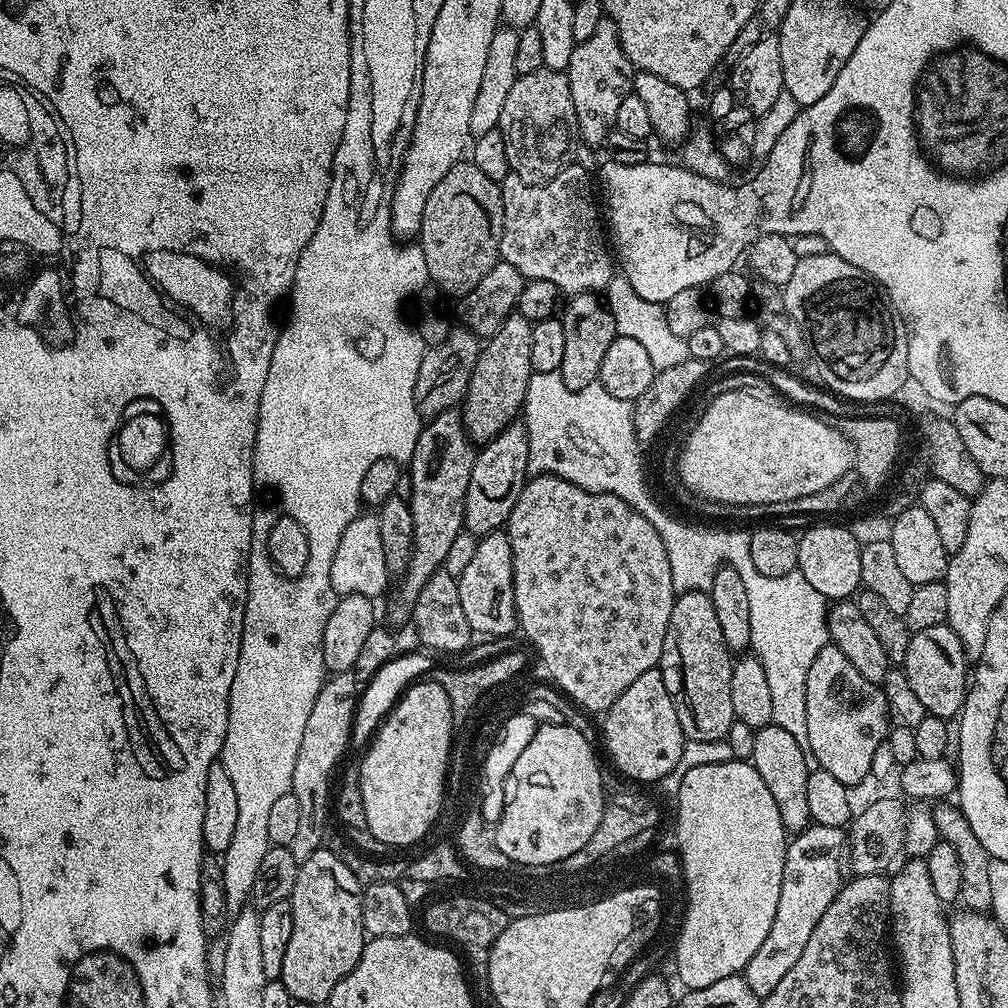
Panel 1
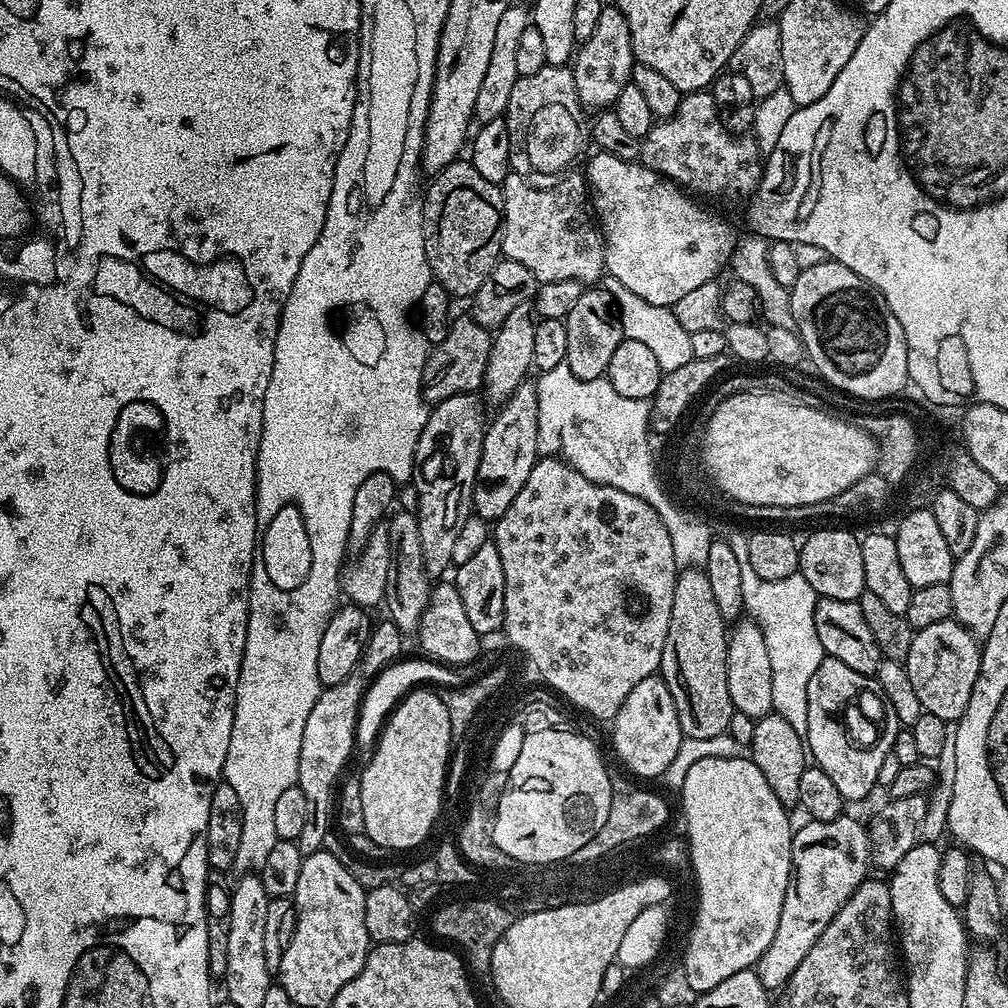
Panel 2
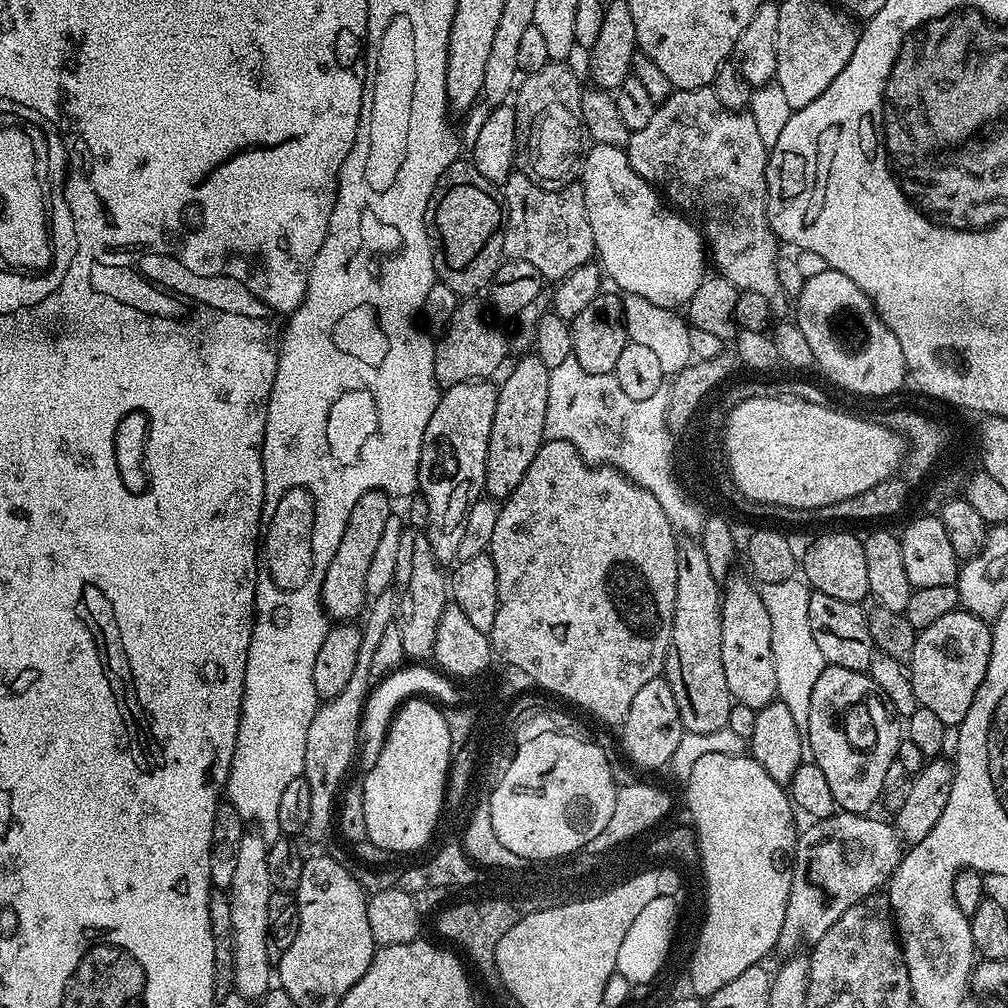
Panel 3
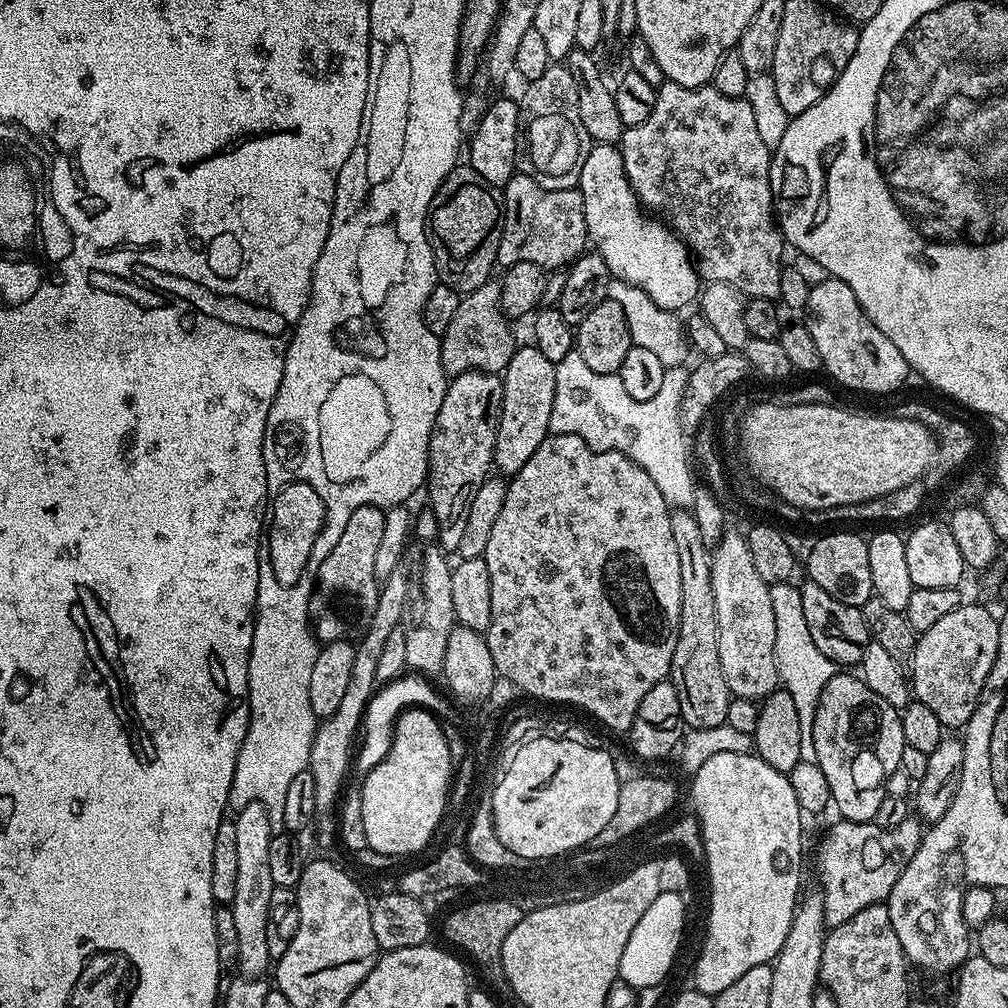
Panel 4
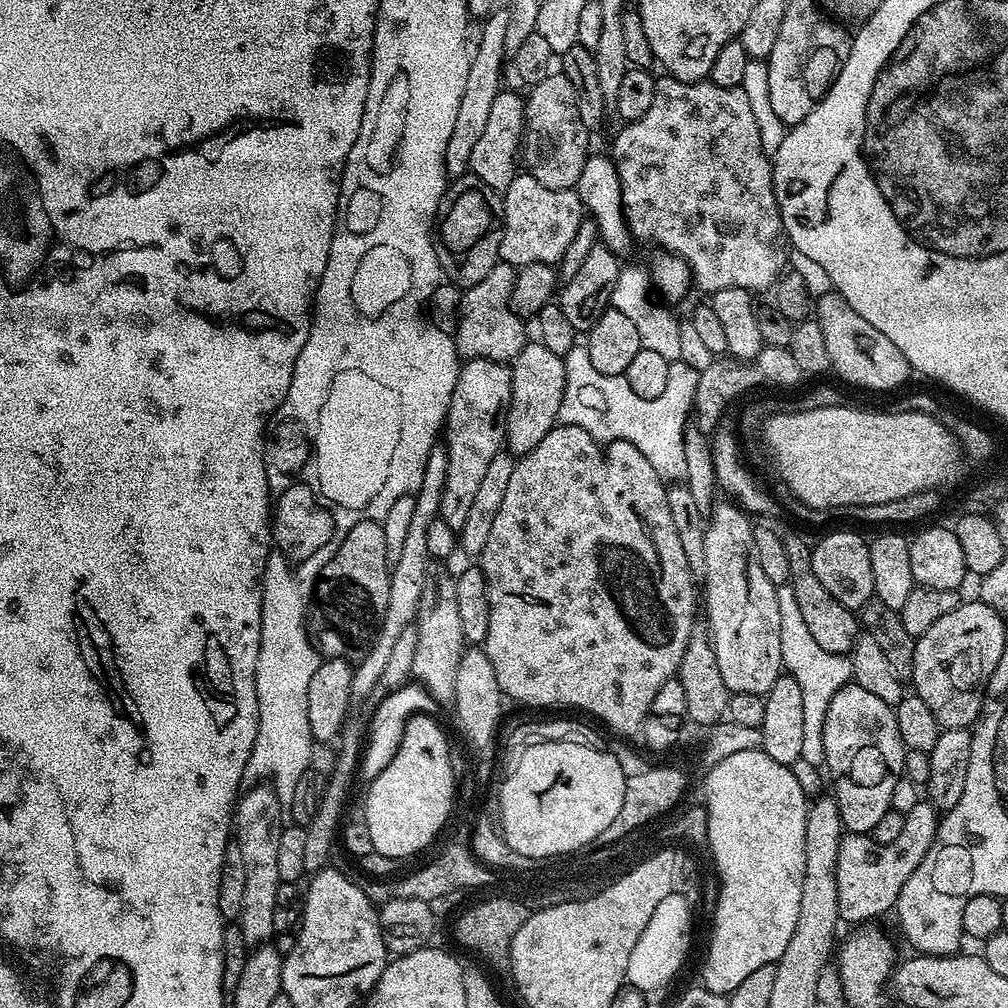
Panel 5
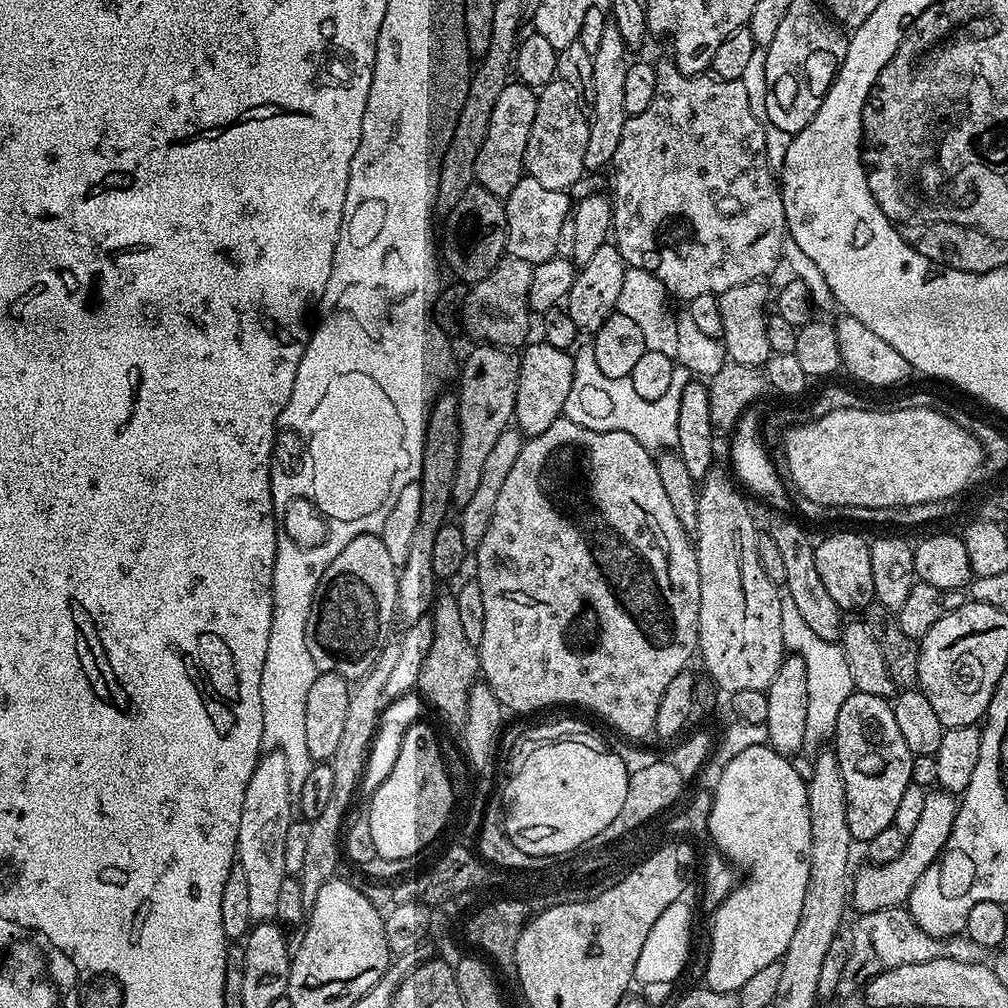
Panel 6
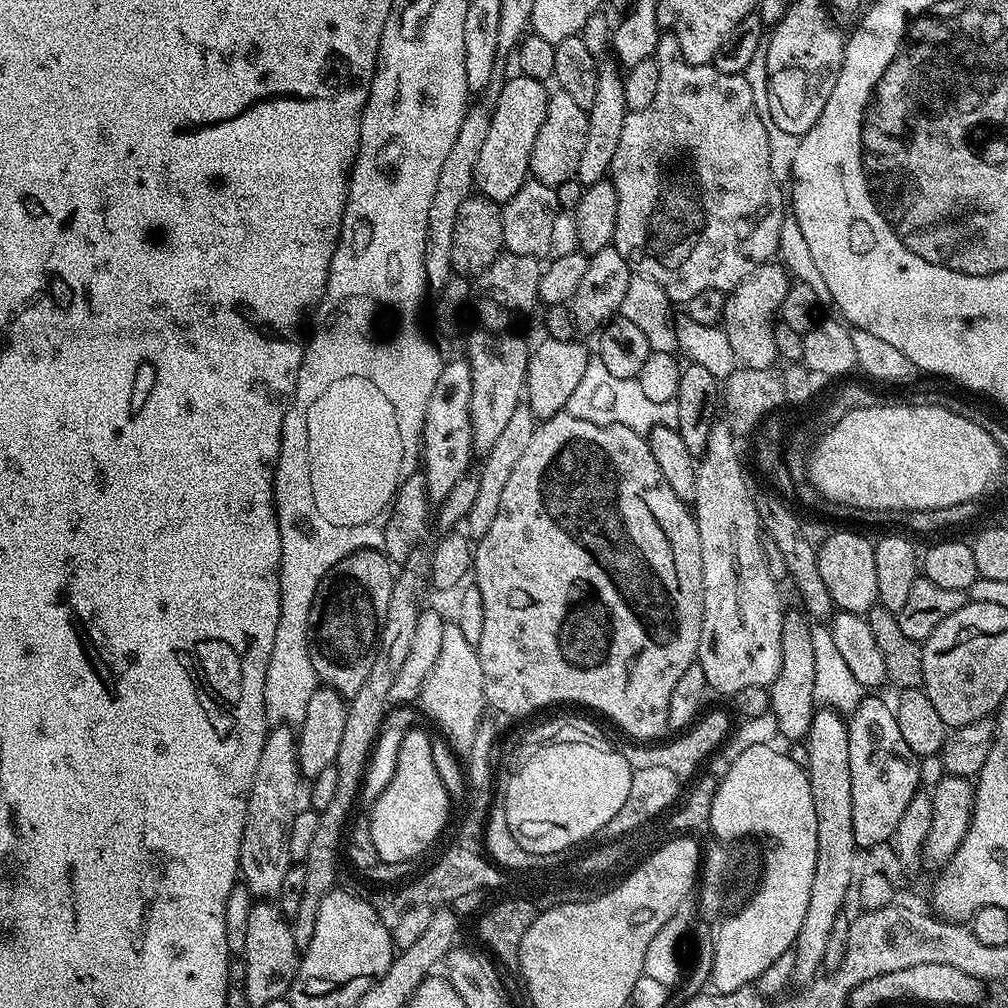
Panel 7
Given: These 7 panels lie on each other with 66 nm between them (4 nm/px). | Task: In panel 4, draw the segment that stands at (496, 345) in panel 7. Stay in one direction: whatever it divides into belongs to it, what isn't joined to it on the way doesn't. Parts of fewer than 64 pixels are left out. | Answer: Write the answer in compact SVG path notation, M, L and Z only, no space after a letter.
M463 372L461 376L453 376L449 379L448 389L446 390L446 398L442 398L442 406L438 406L438 418L432 427L430 434L430 446L428 447L428 479L426 481L426 493L428 492L427 503L432 509L434 518L438 518L438 534L436 540L439 547L445 553L452 554L457 551L462 542L462 533L466 526L466 510L470 510L470 502L472 496L478 490L478 486L482 486L482 482L488 479L490 469L493 467L492 459L494 458L494 442L498 434L498 422L500 421L500 411L502 410L502 394L504 393L503 379L494 372Z

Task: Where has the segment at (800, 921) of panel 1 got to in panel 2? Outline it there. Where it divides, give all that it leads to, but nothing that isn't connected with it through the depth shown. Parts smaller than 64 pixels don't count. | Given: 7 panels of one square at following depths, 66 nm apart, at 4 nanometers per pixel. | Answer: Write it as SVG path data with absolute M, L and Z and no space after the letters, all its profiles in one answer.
M849 814L833 821L809 819L805 823L792 834L792 880L782 902L778 930L774 930L774 939L754 966L758 982L770 990L783 989L794 970L802 966L802 958L810 954L810 946L814 946L822 930L830 926L834 914L838 914L856 887L870 876L870 832L865 825L863 828Z

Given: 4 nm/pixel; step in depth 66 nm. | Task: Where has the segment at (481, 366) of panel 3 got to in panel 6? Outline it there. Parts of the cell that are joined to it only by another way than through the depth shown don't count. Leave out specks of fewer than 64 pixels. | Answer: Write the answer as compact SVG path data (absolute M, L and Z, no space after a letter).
M505 254L498 262L498 266L494 266L494 270L490 270L490 274L486 274L486 278L482 278L465 291L464 306L460 310L460 319L462 328L465 328L473 336L473 341L494 344L498 348L509 350L523 349L529 343L528 316L530 317L530 309L528 306L528 291L530 290L532 269L533 265L522 262L522 258L514 258Z

